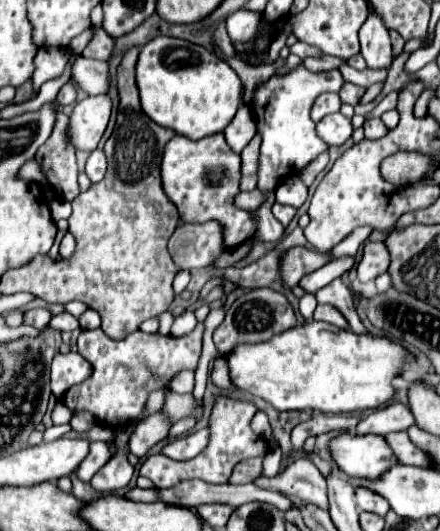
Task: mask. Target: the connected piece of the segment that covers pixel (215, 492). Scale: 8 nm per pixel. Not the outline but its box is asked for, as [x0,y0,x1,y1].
[125,480,295,512]

